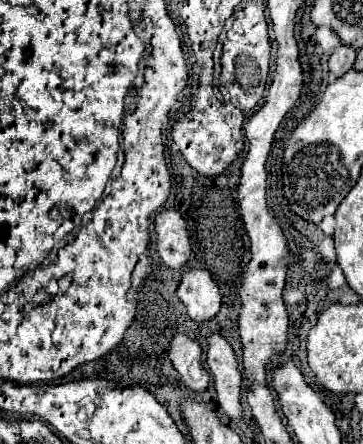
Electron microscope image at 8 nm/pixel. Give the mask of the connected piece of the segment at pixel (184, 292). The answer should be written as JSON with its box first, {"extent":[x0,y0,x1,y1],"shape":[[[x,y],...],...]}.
{"extent":[178,269,222,323],"shape":[[[192,269],[186,271],[180,279],[178,297],[188,309],[188,317],[196,323],[212,321],[222,305],[222,295],[212,281],[208,271]]]}

